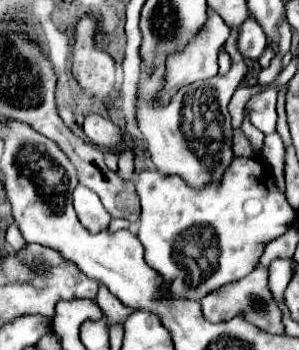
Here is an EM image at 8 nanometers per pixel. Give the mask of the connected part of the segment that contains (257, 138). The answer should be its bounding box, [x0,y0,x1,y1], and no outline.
[243,117,265,155]

